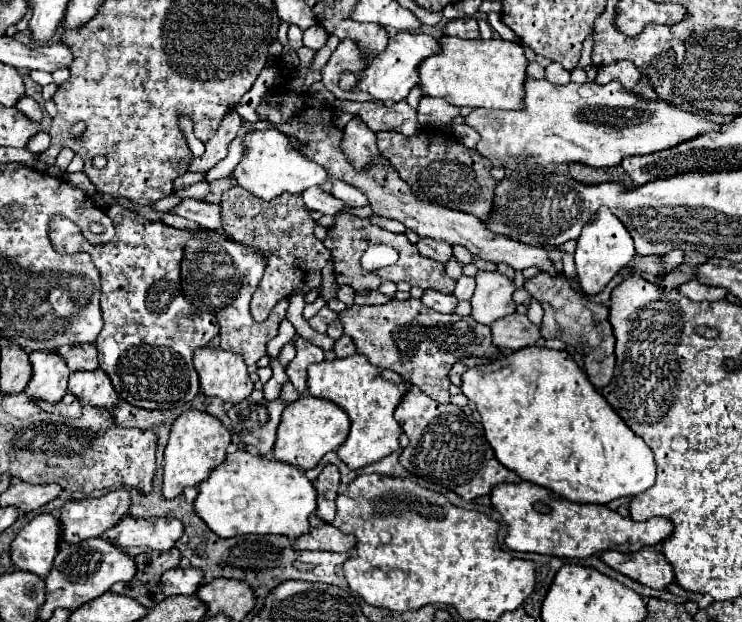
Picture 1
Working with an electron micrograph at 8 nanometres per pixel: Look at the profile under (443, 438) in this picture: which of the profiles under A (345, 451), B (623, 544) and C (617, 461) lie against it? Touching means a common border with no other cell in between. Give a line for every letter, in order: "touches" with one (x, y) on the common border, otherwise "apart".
A: touches (396, 407)
B: touches (504, 482)
C: touches (495, 454)

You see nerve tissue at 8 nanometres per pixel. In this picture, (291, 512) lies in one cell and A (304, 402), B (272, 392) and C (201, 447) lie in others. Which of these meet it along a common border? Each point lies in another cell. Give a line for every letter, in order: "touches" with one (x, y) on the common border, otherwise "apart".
A: touches (289, 463)
B: apart
C: touches (213, 469)

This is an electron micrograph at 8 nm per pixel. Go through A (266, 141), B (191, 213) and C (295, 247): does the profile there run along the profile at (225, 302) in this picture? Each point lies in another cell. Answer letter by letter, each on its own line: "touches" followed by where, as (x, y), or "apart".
A: apart
B: touches (212, 231)
C: touches (259, 280)

